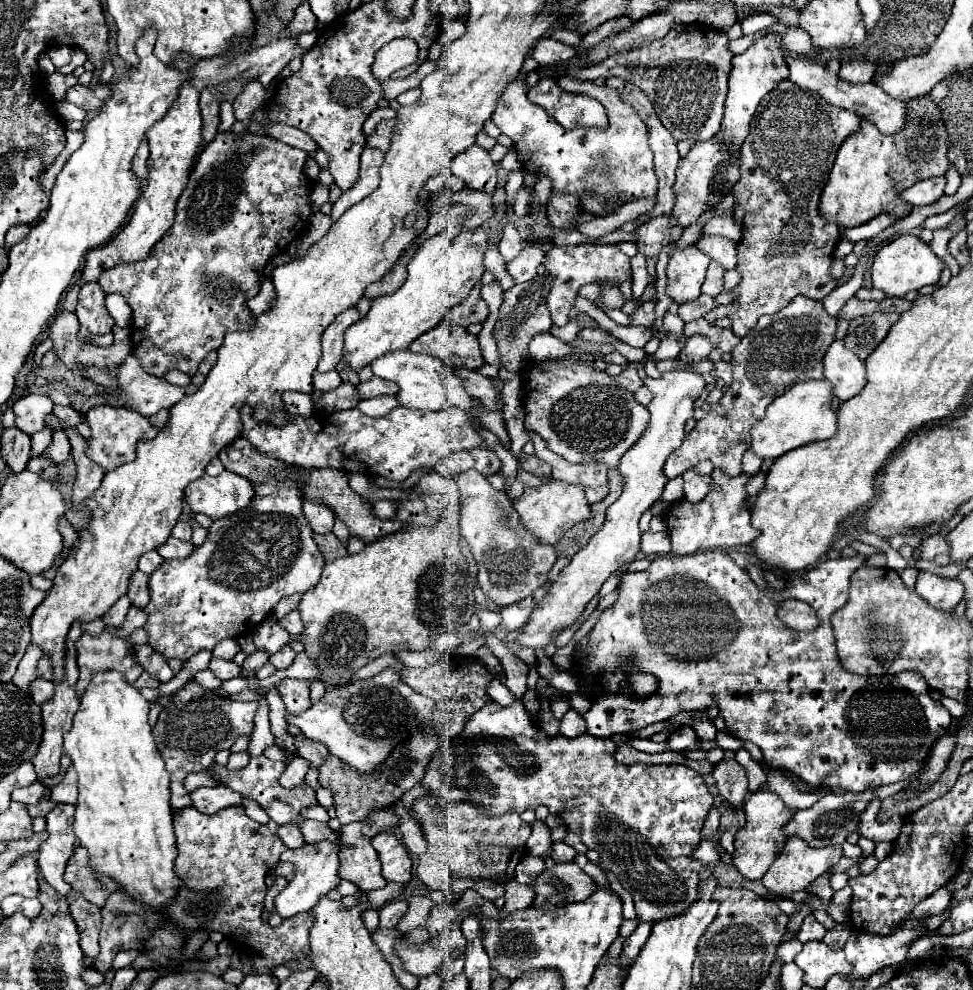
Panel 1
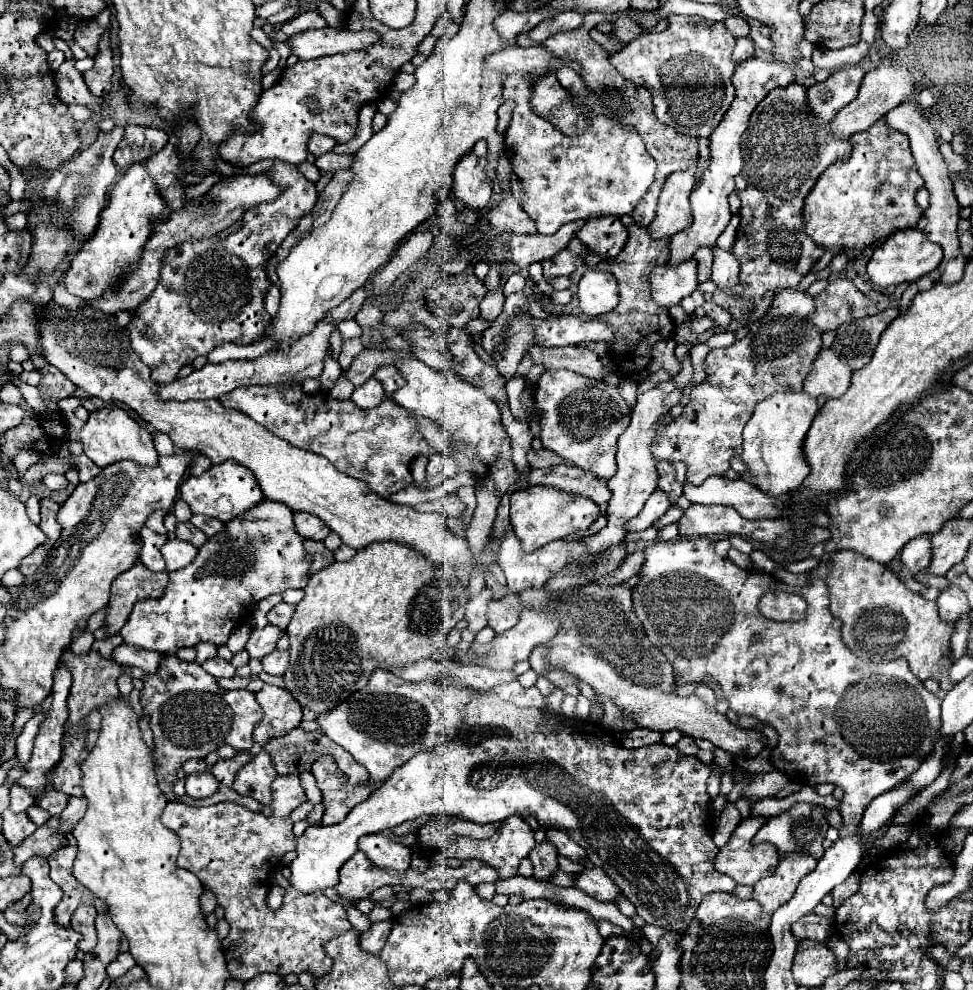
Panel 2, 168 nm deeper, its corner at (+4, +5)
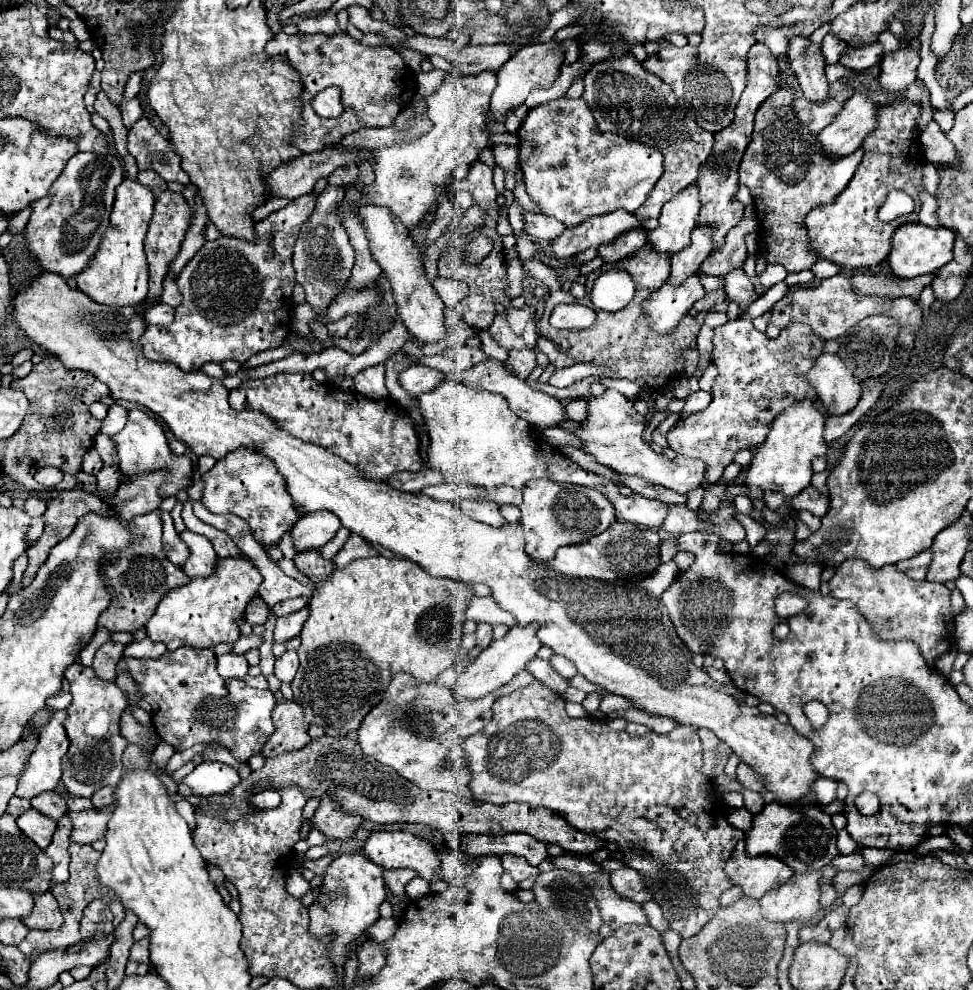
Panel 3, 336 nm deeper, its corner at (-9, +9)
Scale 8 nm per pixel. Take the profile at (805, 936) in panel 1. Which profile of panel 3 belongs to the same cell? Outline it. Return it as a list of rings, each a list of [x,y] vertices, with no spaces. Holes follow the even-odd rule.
[[[804,925],[800,929],[800,943],[808,941],[818,941],[818,943],[828,943],[832,937],[832,931],[822,925]]]

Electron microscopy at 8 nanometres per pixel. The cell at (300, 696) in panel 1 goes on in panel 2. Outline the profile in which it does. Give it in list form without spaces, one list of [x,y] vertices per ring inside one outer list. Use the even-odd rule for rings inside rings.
[[[263,685],[263,689],[257,693],[257,701],[261,703],[265,717],[253,733],[255,743],[265,745],[269,739],[287,735],[301,723],[301,707],[285,689]]]

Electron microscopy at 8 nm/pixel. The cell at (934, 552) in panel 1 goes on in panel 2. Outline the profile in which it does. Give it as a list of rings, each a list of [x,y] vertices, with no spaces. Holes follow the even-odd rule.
[[[917,537],[901,549],[901,563],[911,573],[917,575],[919,571],[927,569],[931,561],[931,537]]]

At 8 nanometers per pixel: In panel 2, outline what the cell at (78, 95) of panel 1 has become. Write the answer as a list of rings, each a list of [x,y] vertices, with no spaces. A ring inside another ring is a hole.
[[[109,29],[101,35],[99,41],[99,53],[95,55],[95,65],[83,73],[85,83],[89,87],[89,91],[97,97],[105,97],[113,83],[113,51],[111,51],[111,43],[109,43]]]

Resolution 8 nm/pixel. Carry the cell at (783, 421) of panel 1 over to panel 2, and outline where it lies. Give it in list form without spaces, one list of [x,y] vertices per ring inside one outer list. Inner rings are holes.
[[[805,391],[773,393],[755,407],[751,421],[743,429],[741,461],[747,465],[747,471],[763,493],[777,497],[783,493],[793,493],[801,487],[811,469],[803,453],[803,441],[817,413],[819,407],[815,397],[809,397]]]

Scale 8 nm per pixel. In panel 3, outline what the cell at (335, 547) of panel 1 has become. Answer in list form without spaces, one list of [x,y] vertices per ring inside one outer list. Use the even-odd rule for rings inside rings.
[[[318,549],[298,551],[296,557],[294,557],[294,563],[312,581],[322,581],[334,571],[334,561],[332,559],[324,559]]]

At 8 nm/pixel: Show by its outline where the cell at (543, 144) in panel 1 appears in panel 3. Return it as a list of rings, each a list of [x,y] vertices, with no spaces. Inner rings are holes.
[[[582,97],[548,101],[530,109],[516,135],[528,195],[544,215],[556,217],[566,227],[616,209],[634,213],[664,173],[658,149],[614,133],[600,133]]]

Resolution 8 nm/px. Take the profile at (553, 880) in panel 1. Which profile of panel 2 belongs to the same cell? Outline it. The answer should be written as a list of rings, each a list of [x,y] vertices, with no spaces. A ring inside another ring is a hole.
[[[601,867],[585,869],[583,873],[579,873],[575,887],[585,891],[587,895],[591,895],[593,899],[607,901],[607,903],[617,903],[617,897],[621,895],[621,889]]]

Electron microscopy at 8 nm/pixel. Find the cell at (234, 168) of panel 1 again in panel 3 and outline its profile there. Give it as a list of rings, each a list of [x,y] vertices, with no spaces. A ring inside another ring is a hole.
[[[306,193],[298,199],[294,199],[290,205],[286,205],[284,209],[278,209],[274,213],[270,213],[264,221],[256,223],[256,237],[252,241],[246,241],[246,239],[216,239],[216,241],[206,241],[202,245],[202,249],[186,263],[186,269],[182,269],[180,277],[178,277],[178,289],[182,293],[182,303],[174,309],[174,321],[166,327],[158,327],[158,325],[148,325],[144,335],[140,337],[142,341],[142,347],[144,347],[144,355],[150,359],[150,361],[166,361],[166,363],[174,363],[178,365],[182,371],[196,371],[200,369],[202,363],[206,361],[224,361],[224,359],[236,359],[238,363],[246,363],[252,355],[256,355],[258,351],[266,351],[266,349],[274,349],[274,347],[280,347],[284,343],[284,339],[288,337],[290,333],[290,307],[292,307],[292,287],[296,285],[296,273],[294,273],[294,267],[292,267],[292,249],[294,249],[294,243],[298,239],[298,233],[300,233],[300,225],[312,215],[314,211],[314,205],[316,205],[316,195],[314,193]]]

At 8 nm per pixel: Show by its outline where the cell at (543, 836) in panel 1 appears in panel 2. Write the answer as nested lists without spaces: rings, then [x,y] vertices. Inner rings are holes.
[[[549,841],[537,845],[529,859],[535,865],[533,879],[537,879],[537,881],[549,881],[555,875],[555,871],[559,869],[557,867],[557,849]]]

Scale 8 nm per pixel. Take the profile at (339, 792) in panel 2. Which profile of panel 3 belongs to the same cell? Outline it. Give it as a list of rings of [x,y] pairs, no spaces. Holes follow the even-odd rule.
[[[326,795],[320,801],[320,807],[316,809],[312,817],[314,825],[328,837],[328,839],[348,839],[354,829],[360,827],[362,817],[360,815],[348,815],[338,801],[334,801],[332,795]]]

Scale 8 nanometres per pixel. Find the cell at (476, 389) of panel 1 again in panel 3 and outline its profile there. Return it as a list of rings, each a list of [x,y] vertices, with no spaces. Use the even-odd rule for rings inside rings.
[[[368,205],[368,207],[360,209],[360,215],[364,219],[366,237],[370,241],[372,255],[380,263],[384,275],[390,279],[392,293],[398,303],[398,317],[402,319],[402,323],[410,331],[410,335],[416,337],[422,345],[444,341],[444,337],[448,335],[446,323],[444,323],[444,303],[438,297],[436,289],[428,283],[424,267],[422,267],[420,251],[414,245],[414,241],[410,239],[408,231],[398,221],[398,217],[394,217],[386,207]]]

